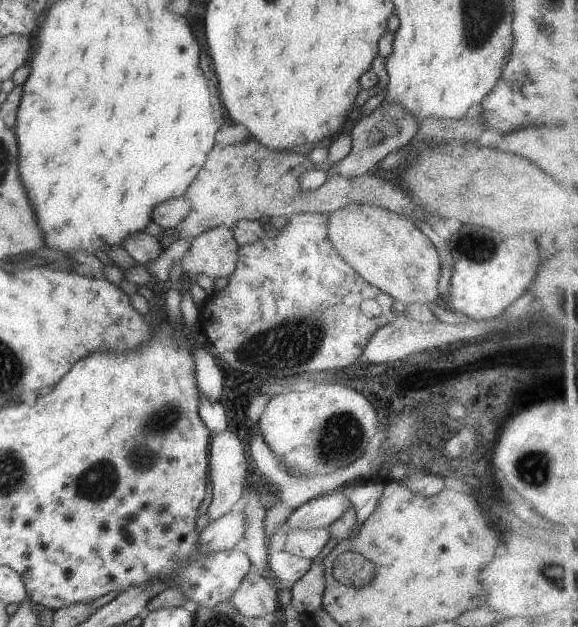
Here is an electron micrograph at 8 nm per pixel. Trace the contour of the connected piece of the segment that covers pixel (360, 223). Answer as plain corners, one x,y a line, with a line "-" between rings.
352,204
329,215
328,237
336,253
362,279
394,300
427,304
439,296
442,269
436,247
412,220
384,207

